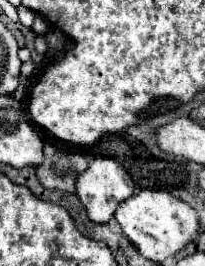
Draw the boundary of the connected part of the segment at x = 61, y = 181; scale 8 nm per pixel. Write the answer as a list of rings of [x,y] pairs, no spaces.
[[[46,143],[44,147],[44,163],[36,169],[40,183],[48,189],[60,189],[66,193],[74,193],[76,179],[82,171],[88,169],[88,157],[82,153],[62,153],[54,145]]]

